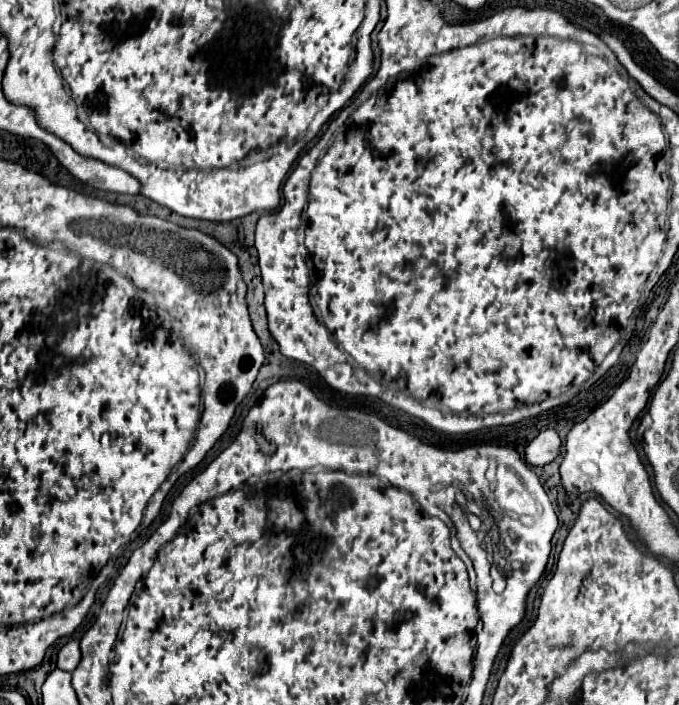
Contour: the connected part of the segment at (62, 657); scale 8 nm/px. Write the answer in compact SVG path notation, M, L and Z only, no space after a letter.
M68 641L58 653L58 667L62 671L74 671L80 663L80 645L78 641Z

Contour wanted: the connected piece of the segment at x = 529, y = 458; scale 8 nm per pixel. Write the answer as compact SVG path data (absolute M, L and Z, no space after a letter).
M554 429L542 431L528 447L526 447L526 463L532 467L544 467L552 463L560 455L560 437Z

